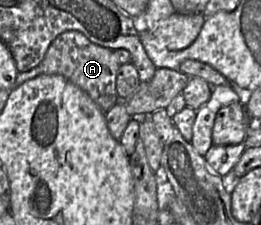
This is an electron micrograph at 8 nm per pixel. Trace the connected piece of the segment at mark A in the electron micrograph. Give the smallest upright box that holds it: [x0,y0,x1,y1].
[16,30,121,113]

